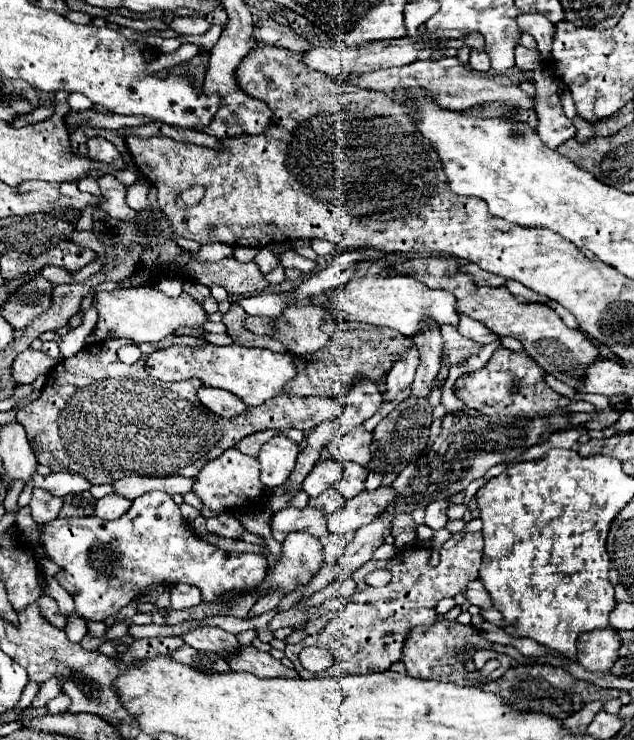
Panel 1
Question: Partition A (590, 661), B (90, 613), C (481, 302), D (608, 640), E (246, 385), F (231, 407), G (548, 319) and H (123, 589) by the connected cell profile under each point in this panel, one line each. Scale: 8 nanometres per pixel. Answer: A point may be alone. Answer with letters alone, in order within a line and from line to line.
A D
B H
C G
E
F

